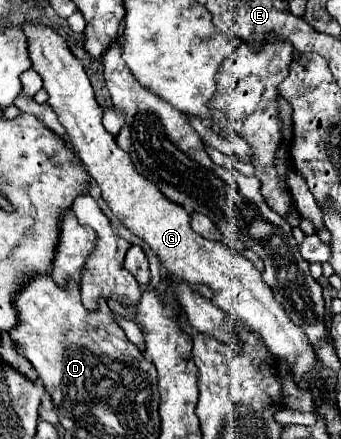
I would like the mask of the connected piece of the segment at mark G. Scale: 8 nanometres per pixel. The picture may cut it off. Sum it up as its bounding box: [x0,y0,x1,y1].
[22,21,316,383]

